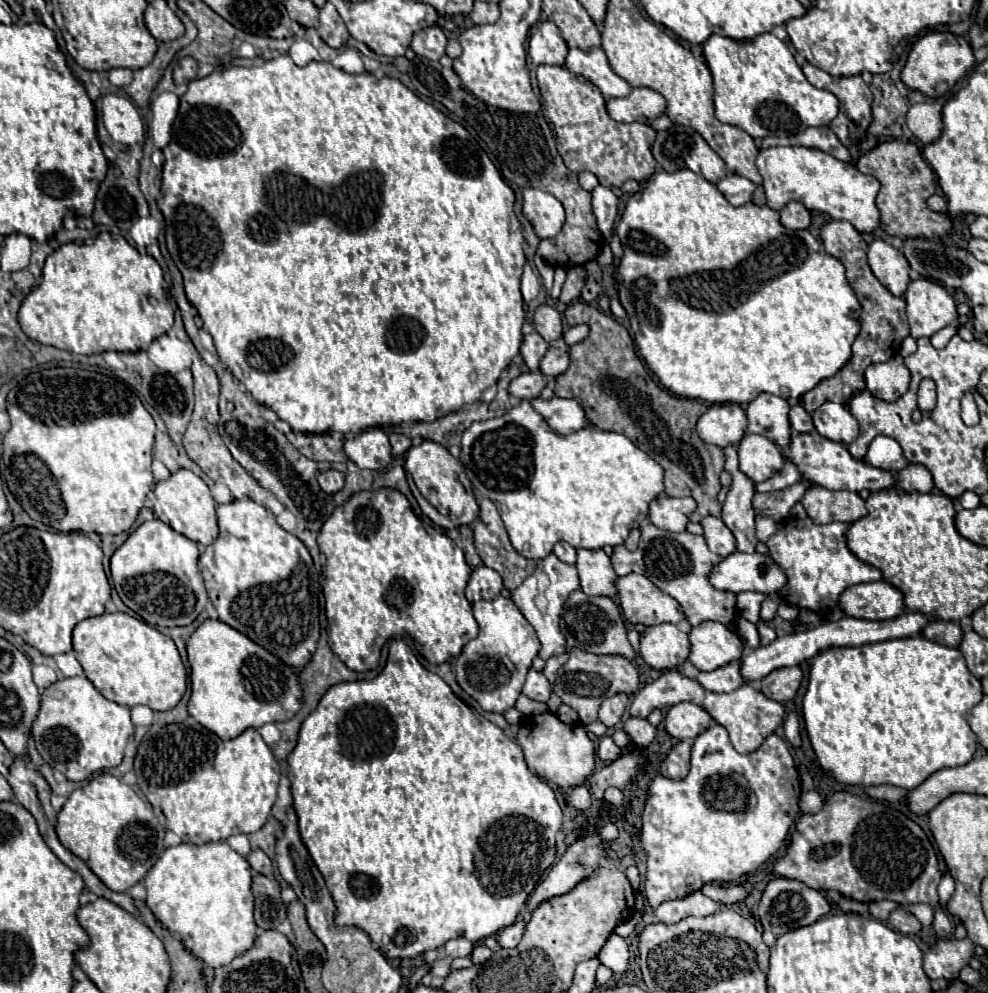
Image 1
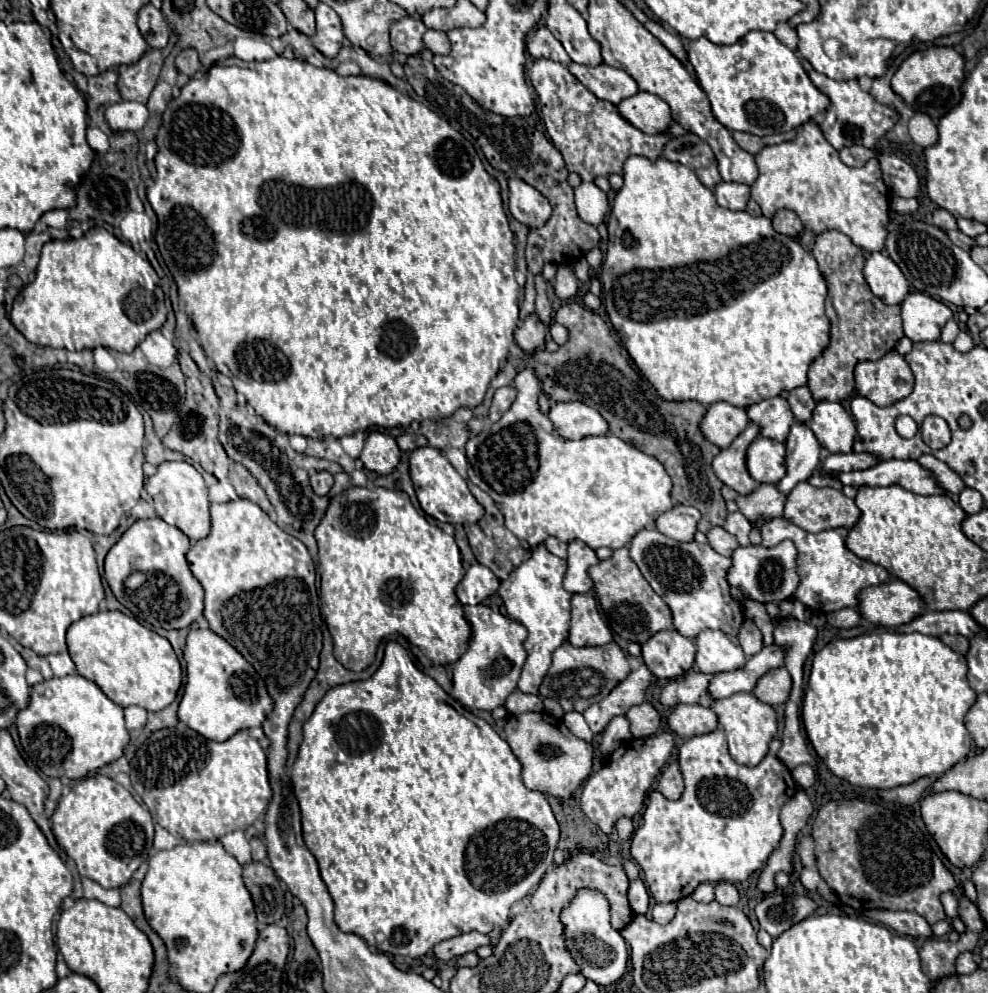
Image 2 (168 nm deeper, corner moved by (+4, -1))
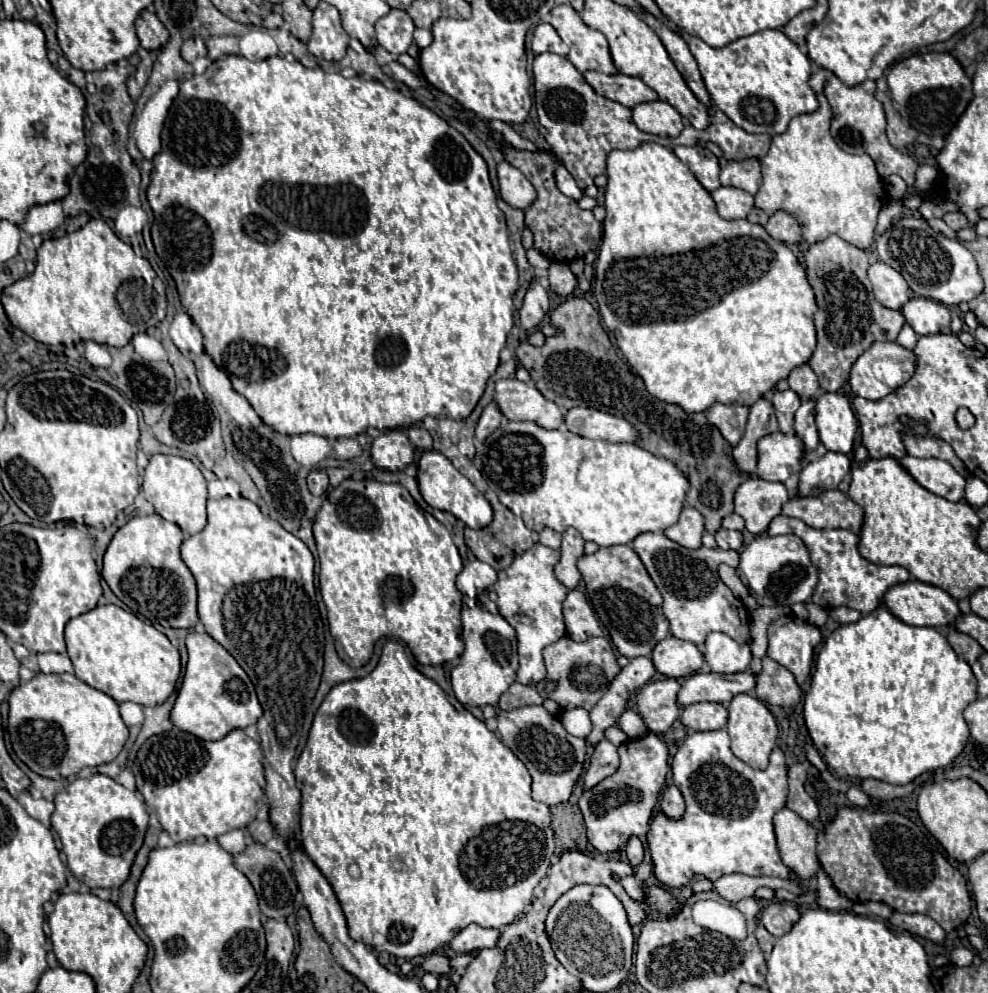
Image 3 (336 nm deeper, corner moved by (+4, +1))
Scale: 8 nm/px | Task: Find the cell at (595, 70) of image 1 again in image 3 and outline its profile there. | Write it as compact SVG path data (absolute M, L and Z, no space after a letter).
M586 72L584 78L596 90L596 94L614 100L626 108L634 108L636 104L658 100L658 94L650 86L646 86L642 80L632 76L624 76L624 74L608 76L602 72Z

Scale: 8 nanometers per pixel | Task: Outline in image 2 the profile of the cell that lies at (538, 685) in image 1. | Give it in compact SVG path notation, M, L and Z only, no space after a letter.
M542 544L532 550L528 562L520 564L508 580L500 582L500 598L506 606L510 618L522 622L528 628L528 638L524 642L528 658L522 668L522 676L518 682L518 690L526 694L538 694L542 678L552 662L552 652L562 646L568 638L570 628L570 594L562 586L562 578L566 576L566 560L550 554Z

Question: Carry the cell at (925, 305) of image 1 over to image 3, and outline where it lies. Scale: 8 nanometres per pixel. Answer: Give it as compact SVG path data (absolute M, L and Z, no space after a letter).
M912 298L904 304L902 314L916 334L940 334L950 332L950 310L934 300Z

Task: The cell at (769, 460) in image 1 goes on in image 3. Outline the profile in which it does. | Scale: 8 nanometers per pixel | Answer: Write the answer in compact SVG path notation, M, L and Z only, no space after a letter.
M776 432L758 442L758 476L762 480L786 482L792 470L800 470L806 454L796 434Z

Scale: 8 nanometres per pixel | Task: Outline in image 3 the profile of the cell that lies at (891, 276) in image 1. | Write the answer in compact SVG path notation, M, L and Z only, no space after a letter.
M884 262L872 264L868 270L868 278L872 282L876 300L890 310L900 310L906 300L912 298L912 290L902 278L902 274Z

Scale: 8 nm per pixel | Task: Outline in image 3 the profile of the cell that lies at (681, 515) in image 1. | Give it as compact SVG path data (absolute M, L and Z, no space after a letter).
M684 506L680 520L666 530L666 536L670 540L692 550L702 546L702 534L704 534L704 518L692 506Z

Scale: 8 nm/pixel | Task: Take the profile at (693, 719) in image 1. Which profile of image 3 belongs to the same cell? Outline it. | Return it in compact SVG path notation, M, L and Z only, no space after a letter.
M698 702L682 712L682 724L686 728L706 732L706 730L720 730L728 724L728 710L724 704L710 704L710 702Z

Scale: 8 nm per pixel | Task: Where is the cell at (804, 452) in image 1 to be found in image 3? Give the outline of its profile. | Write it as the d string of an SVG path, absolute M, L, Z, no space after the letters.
M906 456L900 462L914 476L914 480L932 494L942 496L950 502L960 502L964 498L966 480L948 462L938 458L914 458L914 456Z

